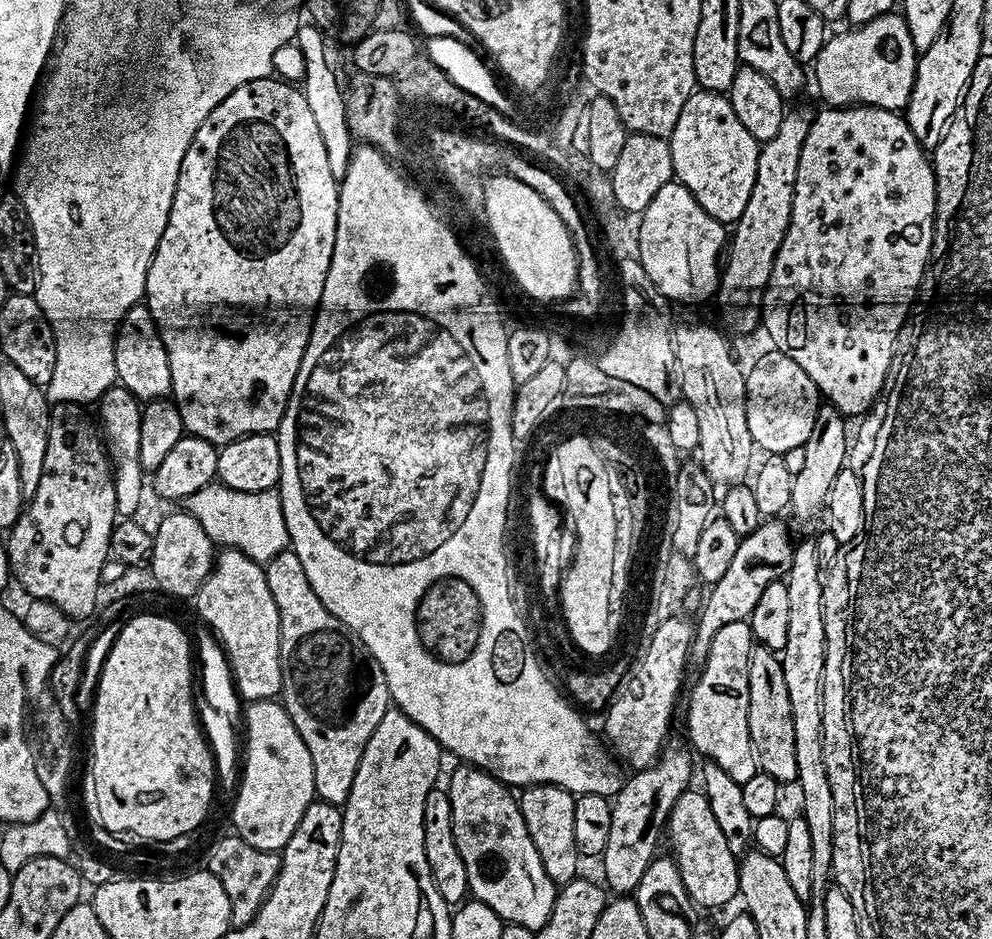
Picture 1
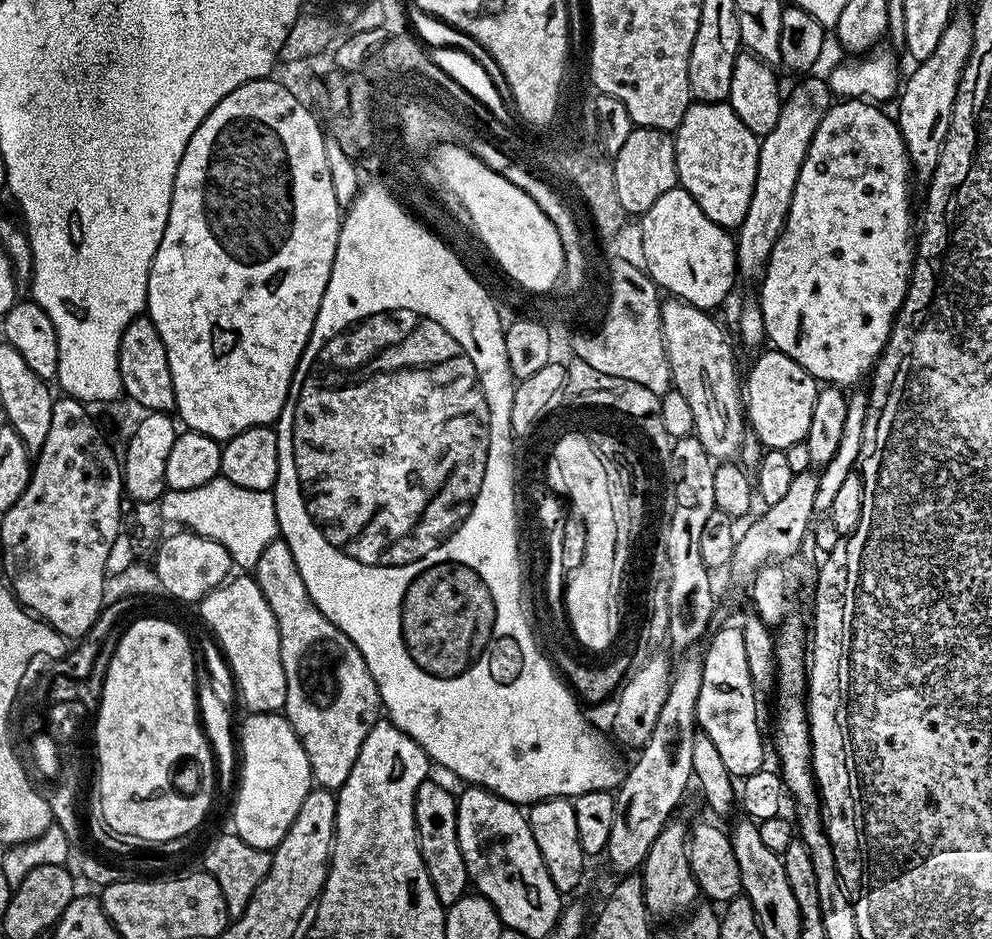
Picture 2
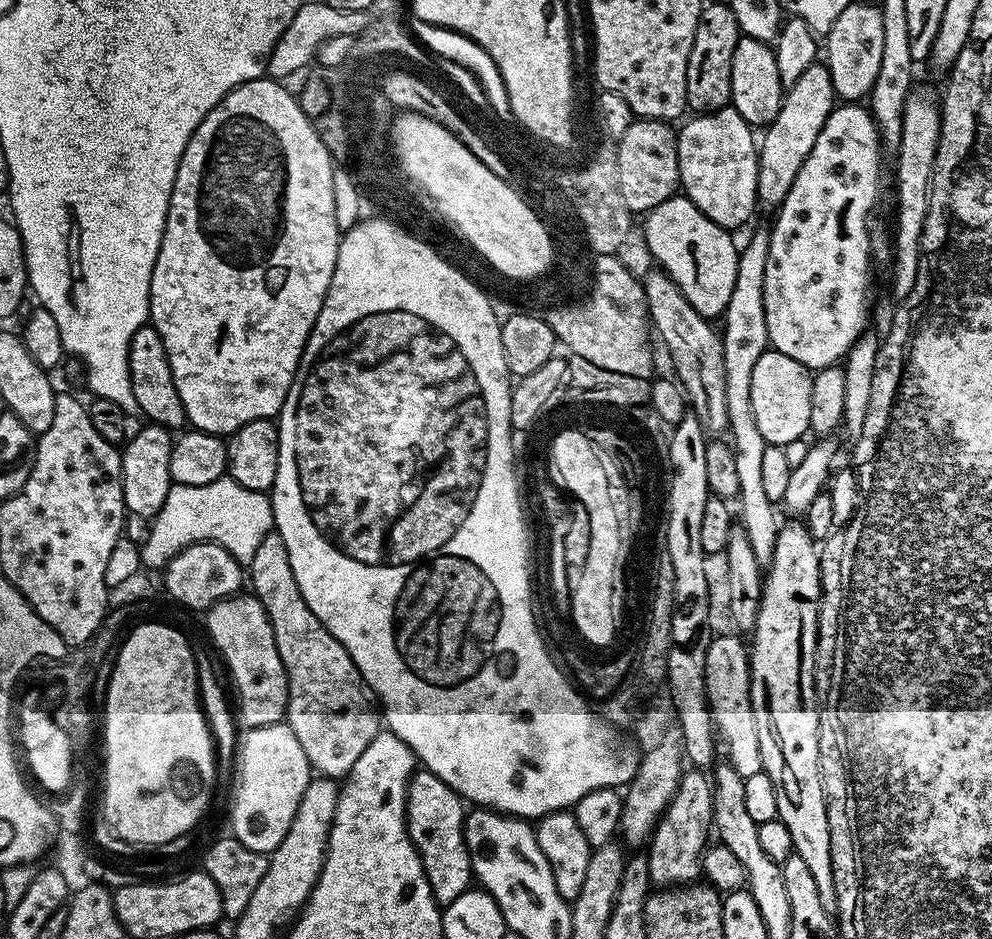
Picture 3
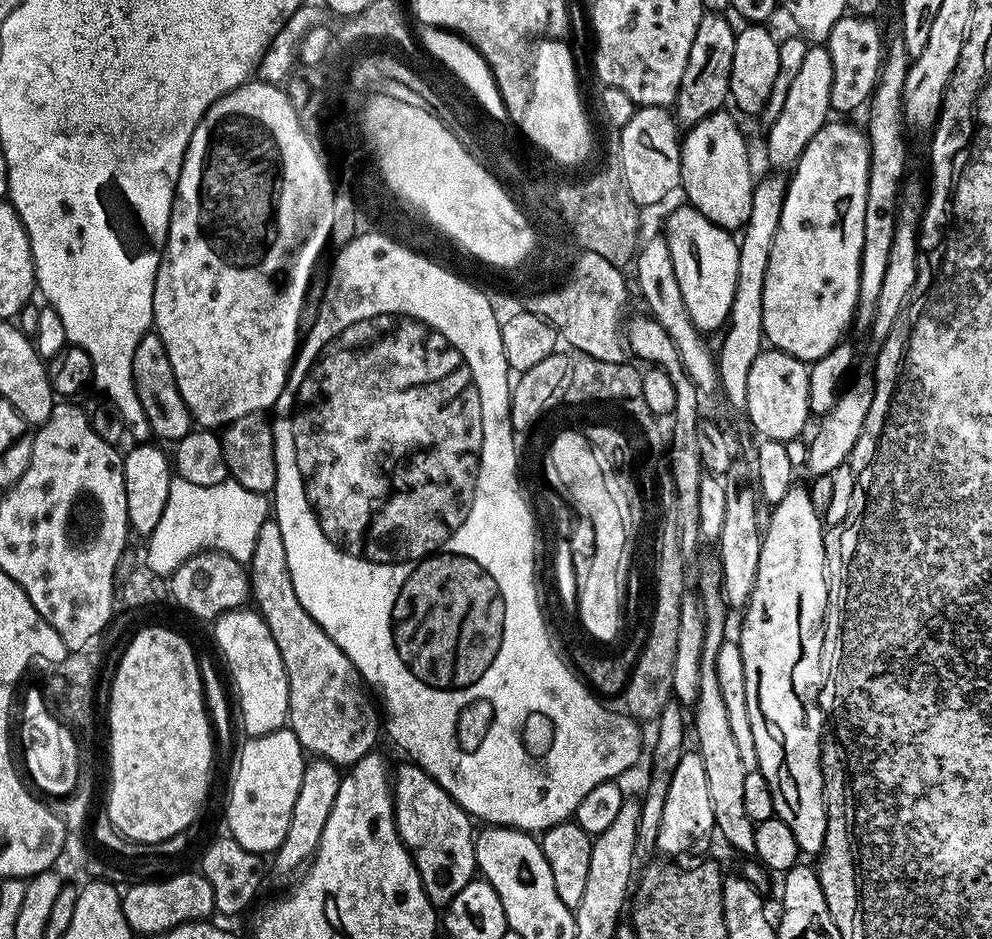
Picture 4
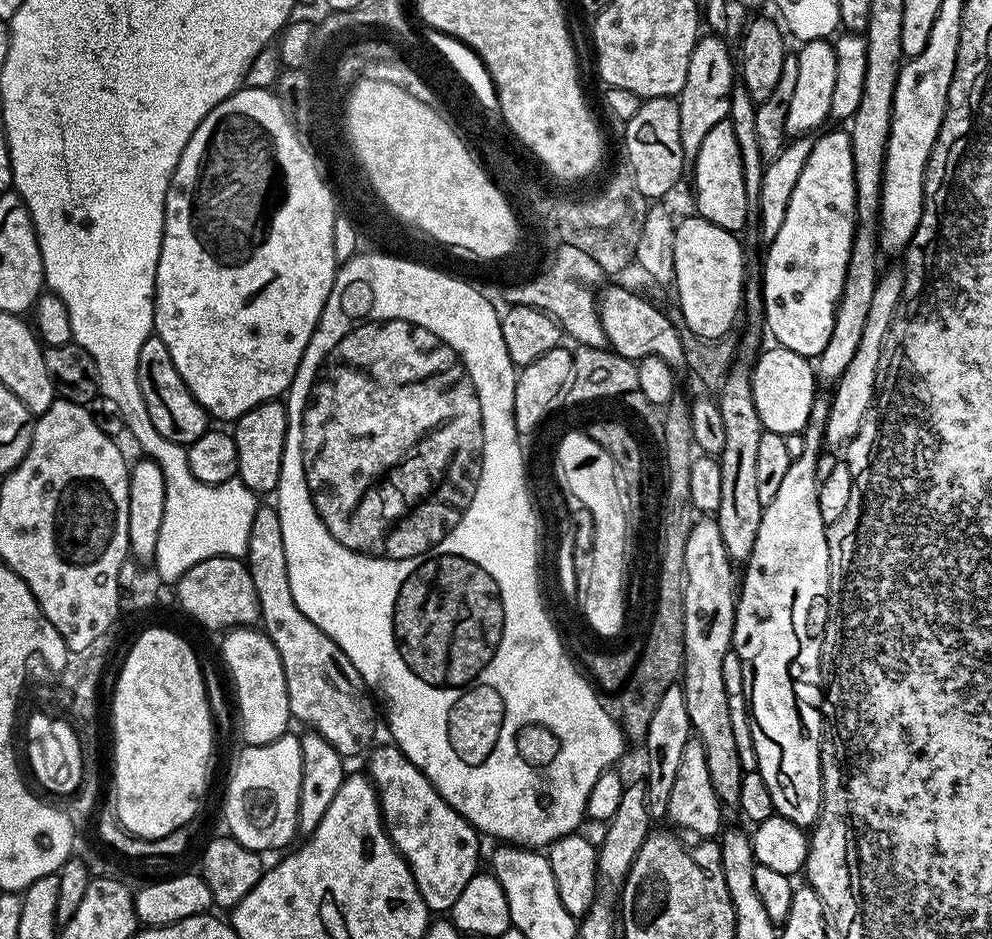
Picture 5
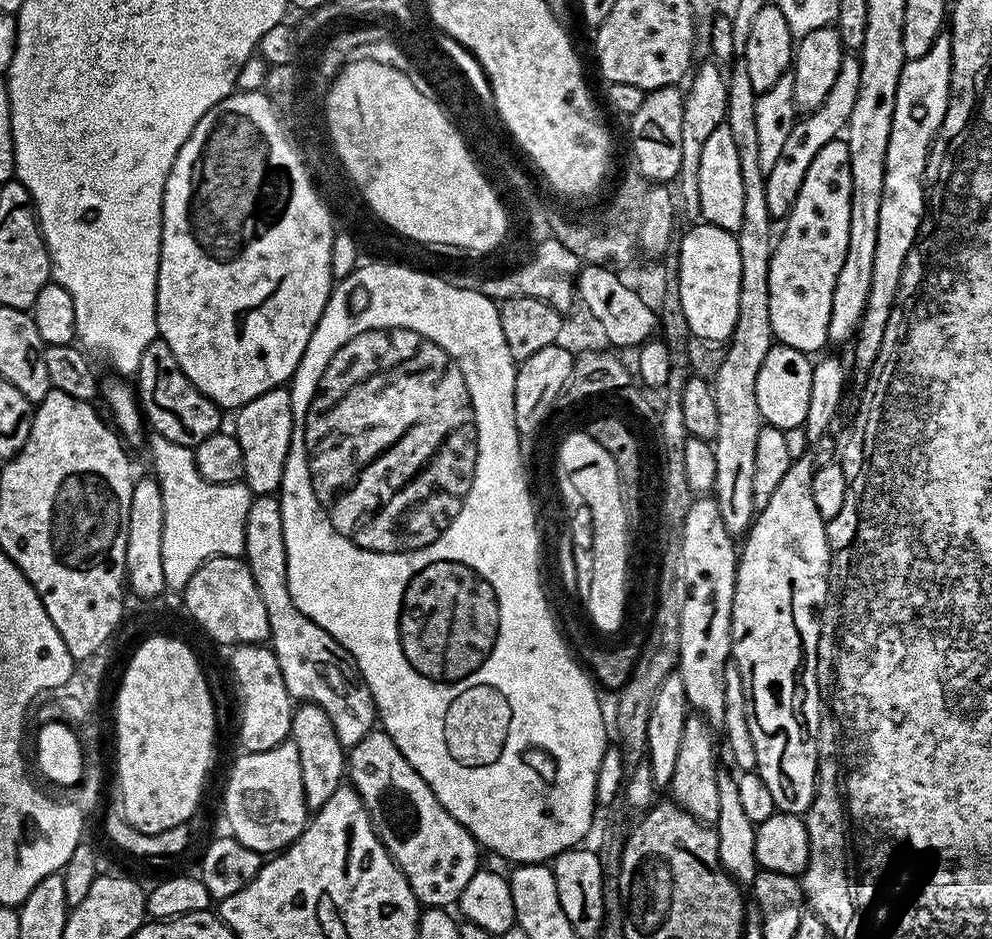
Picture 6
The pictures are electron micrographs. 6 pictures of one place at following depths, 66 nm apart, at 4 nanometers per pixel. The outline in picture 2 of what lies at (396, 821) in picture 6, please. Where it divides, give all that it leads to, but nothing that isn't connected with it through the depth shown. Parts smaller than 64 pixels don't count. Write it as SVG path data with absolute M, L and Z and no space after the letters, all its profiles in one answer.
M429 778L422 782L422 786L418 786L418 794L414 802L416 841L420 844L420 853L430 874L434 894L438 894L441 904L447 906L458 902L458 898L466 895L470 888L470 881L466 862L462 858L462 850L458 846L457 797L454 792L452 796L450 789L435 784L434 780Z

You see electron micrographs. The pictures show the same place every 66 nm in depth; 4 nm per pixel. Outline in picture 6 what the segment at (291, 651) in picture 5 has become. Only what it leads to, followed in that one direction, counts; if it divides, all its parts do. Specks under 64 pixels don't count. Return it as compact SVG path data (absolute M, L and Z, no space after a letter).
M275 495L256 496L253 499L250 510L246 514L243 559L247 560L250 566L250 574L254 574L254 586L258 586L258 594L262 594L262 602L266 606L266 618L270 618L270 647L278 658L278 666L282 666L282 682L286 682L286 690L293 701L317 704L322 710L326 710L326 718L330 718L330 726L334 726L334 734L338 734L338 742L344 745L345 749L352 749L368 732L377 727L376 700L360 676L360 670L351 654L335 638L326 634L322 626L318 626L305 612L298 610L298 606L294 606L294 598L290 598L282 510L279 499Z

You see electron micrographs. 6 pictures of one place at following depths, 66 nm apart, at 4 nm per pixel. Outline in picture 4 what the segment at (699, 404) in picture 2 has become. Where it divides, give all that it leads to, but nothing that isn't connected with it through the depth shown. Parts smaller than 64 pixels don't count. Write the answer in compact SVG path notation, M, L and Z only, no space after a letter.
M662 234L645 239L639 245L634 257L636 268L636 284L640 287L640 296L644 299L647 311L659 322L670 338L678 346L678 354L682 358L684 369L699 388L701 393L716 392L720 387L720 369L715 351L708 349L705 333L696 327L690 318L690 310L686 310L686 302L682 298L682 286L678 286L678 274L674 274L674 258L670 258L670 246Z

